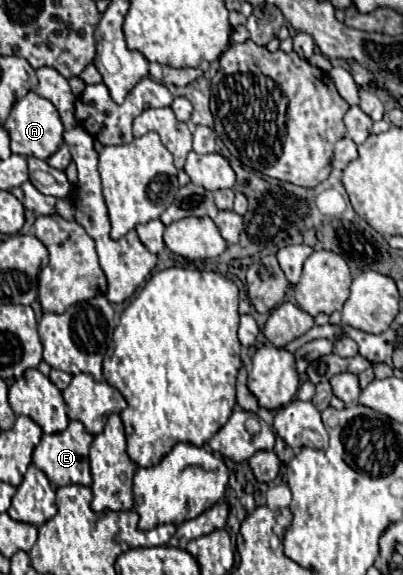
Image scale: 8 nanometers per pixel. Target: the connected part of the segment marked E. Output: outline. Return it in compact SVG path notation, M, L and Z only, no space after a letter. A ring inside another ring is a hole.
M70 421L66 431L42 435L42 441L34 447L32 463L46 473L46 477L50 479L50 485L54 489L64 487L64 485L90 485L92 475L90 475L88 449L92 445L92 439L94 437L84 429L84 425L80 421Z

